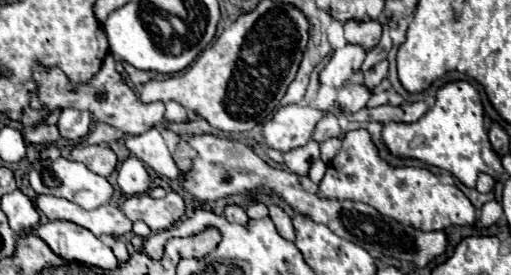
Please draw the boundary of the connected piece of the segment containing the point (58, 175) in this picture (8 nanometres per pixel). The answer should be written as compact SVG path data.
M63 157L55 159L55 161L45 161L45 159L35 161L29 171L29 181L31 181L31 187L35 189L35 193L63 197L63 199L77 203L83 209L97 209L97 207L109 203L109 199L113 195L113 187L105 177L89 171L85 165L81 165L77 161L63 159Z

